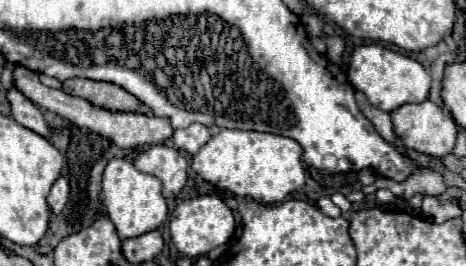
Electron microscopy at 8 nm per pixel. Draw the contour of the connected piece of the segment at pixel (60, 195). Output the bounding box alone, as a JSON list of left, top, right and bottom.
[48,176,70,214]

